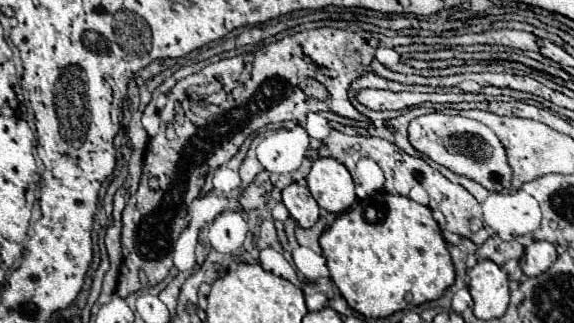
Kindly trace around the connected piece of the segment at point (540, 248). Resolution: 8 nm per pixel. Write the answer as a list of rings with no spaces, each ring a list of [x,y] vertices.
[[[534,241],[532,245],[528,245],[524,249],[524,257],[520,261],[520,267],[528,277],[536,277],[536,275],[542,275],[544,271],[548,271],[548,267],[554,263],[556,257],[558,257],[558,253],[556,253],[554,243]]]

